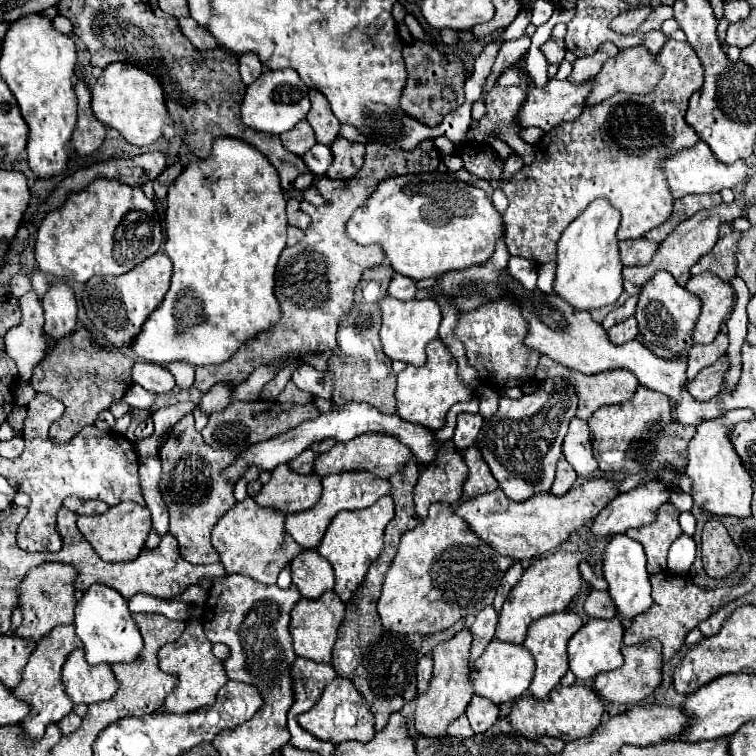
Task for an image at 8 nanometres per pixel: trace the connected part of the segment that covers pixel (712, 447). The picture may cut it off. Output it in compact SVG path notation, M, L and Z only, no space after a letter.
M735 410L727 412L719 420L707 420L697 426L697 434L689 442L689 464L687 464L687 476L693 482L691 498L693 504L705 512L711 512L715 516L735 516L735 518L749 518L751 516L751 476L747 470L743 470L743 464L739 462L739 456L735 454L727 434L731 426L735 426L741 420L751 420L751 410Z

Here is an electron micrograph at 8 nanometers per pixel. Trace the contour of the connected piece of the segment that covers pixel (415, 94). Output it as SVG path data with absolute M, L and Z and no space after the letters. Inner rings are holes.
M415 40L413 44L407 44L403 48L403 58L405 58L405 64L407 64L407 72L409 72L409 78L407 78L407 86L403 90L403 96L401 96L401 108L413 116L415 120L427 124L427 126L439 126L441 120L453 112L455 108L459 108L463 102L465 102L465 92L463 92L463 86L465 86L465 66L461 62L459 56L443 56L433 42L429 40ZM443 86L453 86L455 92L457 92L457 100L455 102L445 102L441 98L441 88Z

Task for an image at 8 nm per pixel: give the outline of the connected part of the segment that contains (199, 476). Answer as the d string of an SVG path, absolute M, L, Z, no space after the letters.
M193 414L181 418L167 434L165 444L159 450L163 464L161 476L161 494L169 508L169 534L179 542L179 554L191 564L213 564L219 562L217 550L211 546L211 530L219 518L235 506L233 484L223 480L221 470L227 468L237 454L217 452L207 446L201 434L195 430Z

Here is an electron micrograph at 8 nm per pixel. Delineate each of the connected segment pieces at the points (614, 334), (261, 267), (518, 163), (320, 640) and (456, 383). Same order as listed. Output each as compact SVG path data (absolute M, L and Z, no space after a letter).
M631 316L631 318L627 318L627 320L619 322L619 324L615 324L615 326L609 330L611 342L617 342L617 344L629 342L629 340L633 340L637 334L639 334L639 328L637 328L635 316Z
M219 138L215 142L215 150L211 158L199 160L199 162L189 162L189 166L183 170L183 174L173 182L167 194L167 210L165 210L165 222L167 222L167 242L165 242L165 252L173 262L173 278L171 278L171 288L165 294L163 304L151 314L151 318L145 322L139 338L133 342L131 350L143 358L145 362L157 362L157 364L169 364L169 362L189 362L191 366L209 366L209 364L221 364L229 360L241 346L245 346L249 340L255 340L257 334L271 330L277 320L281 318L281 306L275 296L275 272L277 272L277 262L279 256L285 248L285 230L287 230L287 218L285 218L285 198L283 190L279 186L279 178L275 174L275 168L259 150L253 146L247 146L245 142L235 142L235 138Z
M509 154L507 156L507 160L505 160L505 170L503 170L503 178L507 176L507 174L515 174L517 170L521 170L521 166L523 166L523 158L519 156L519 154Z
M325 592L317 600L301 598L291 610L291 624L289 624L295 654L315 660L315 662L329 662L331 650L337 638L337 628L339 628L339 622L343 620L343 614L345 614L345 604L339 600L335 592Z
M435 338L427 346L427 362L425 366L407 366L403 372L397 374L397 414L407 420L421 426L427 426L429 430L441 430L445 426L445 416L449 408L457 402L471 400L473 392L457 378L457 362L453 354L445 348L441 338Z

